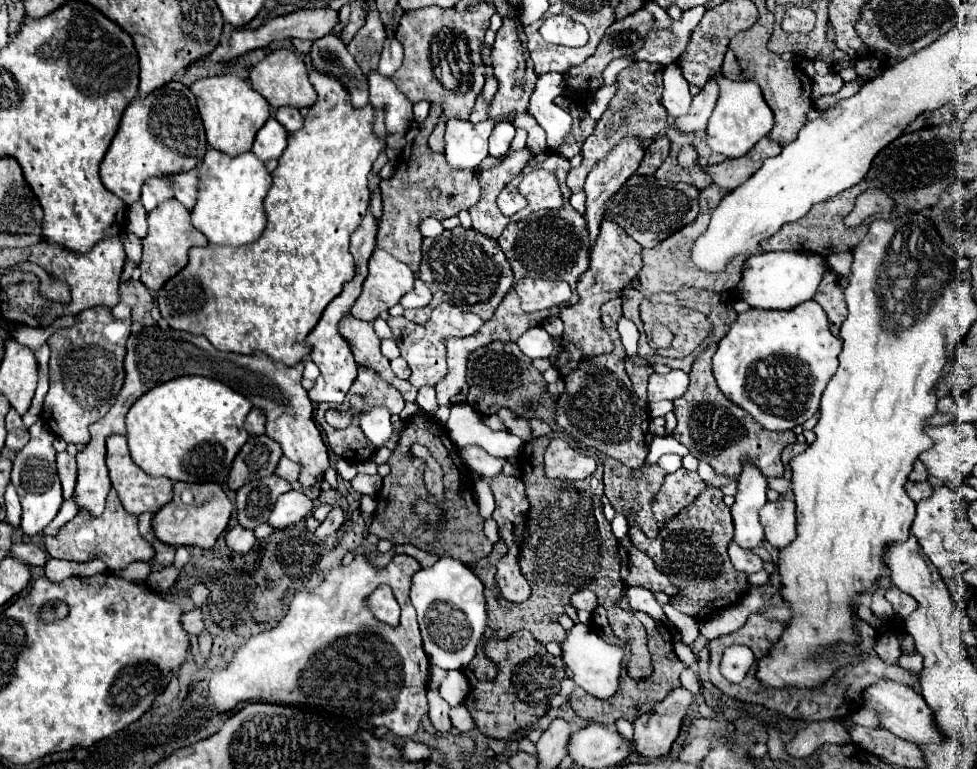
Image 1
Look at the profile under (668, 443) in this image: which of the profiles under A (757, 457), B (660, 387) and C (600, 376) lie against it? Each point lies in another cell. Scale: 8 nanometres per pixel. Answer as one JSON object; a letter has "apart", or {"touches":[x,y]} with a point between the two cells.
{"A":{"touches":[680,443]},"B":"apart","C":{"touches":[646,456]}}

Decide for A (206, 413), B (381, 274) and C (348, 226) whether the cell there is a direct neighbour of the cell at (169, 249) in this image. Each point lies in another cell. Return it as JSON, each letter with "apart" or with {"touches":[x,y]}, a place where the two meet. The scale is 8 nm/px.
{"A":"apart","B":"apart","C":{"touches":[184,267]}}

